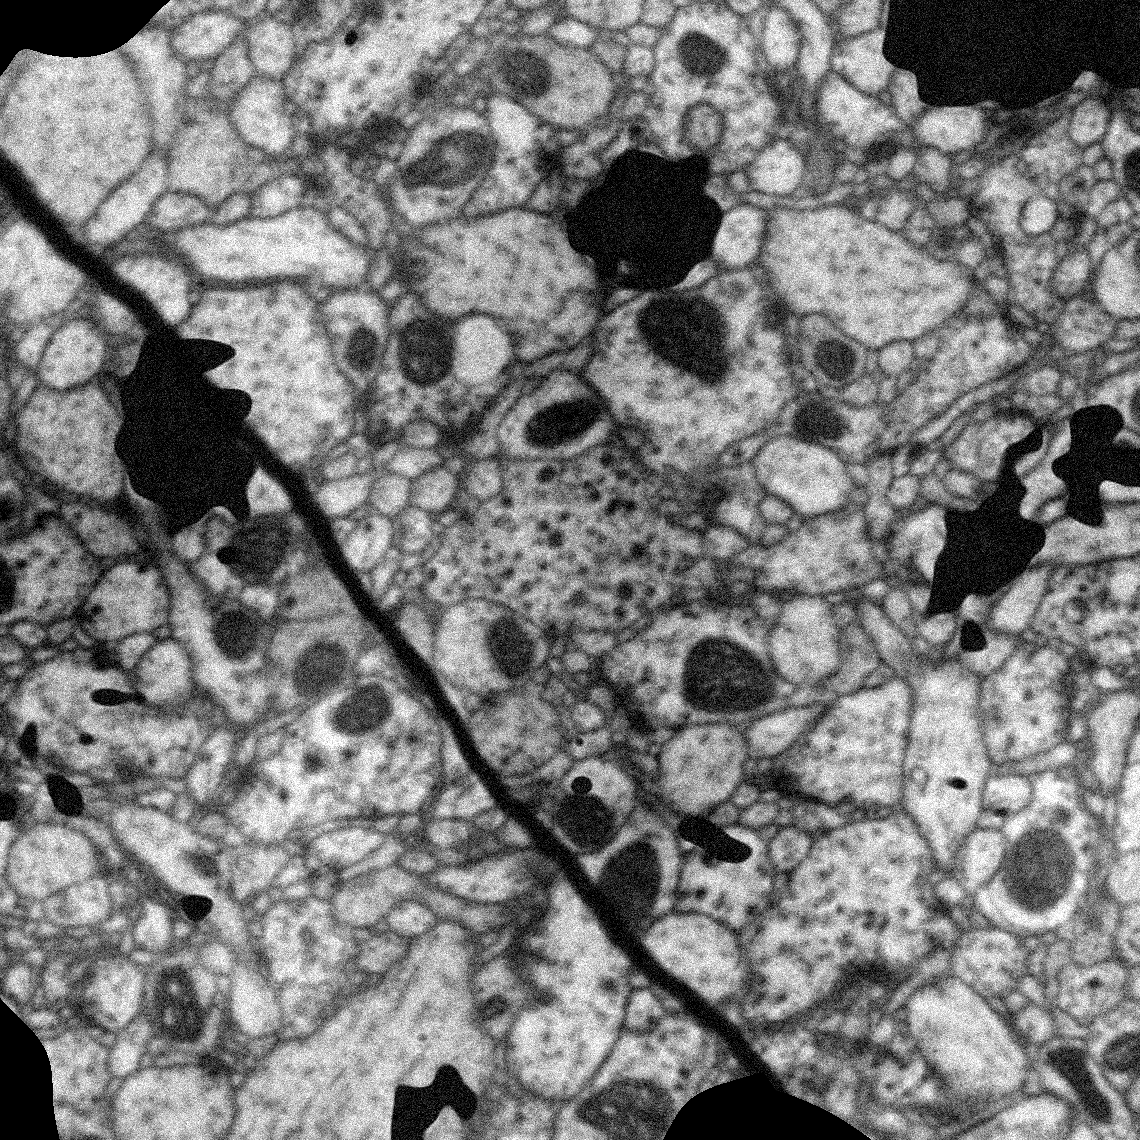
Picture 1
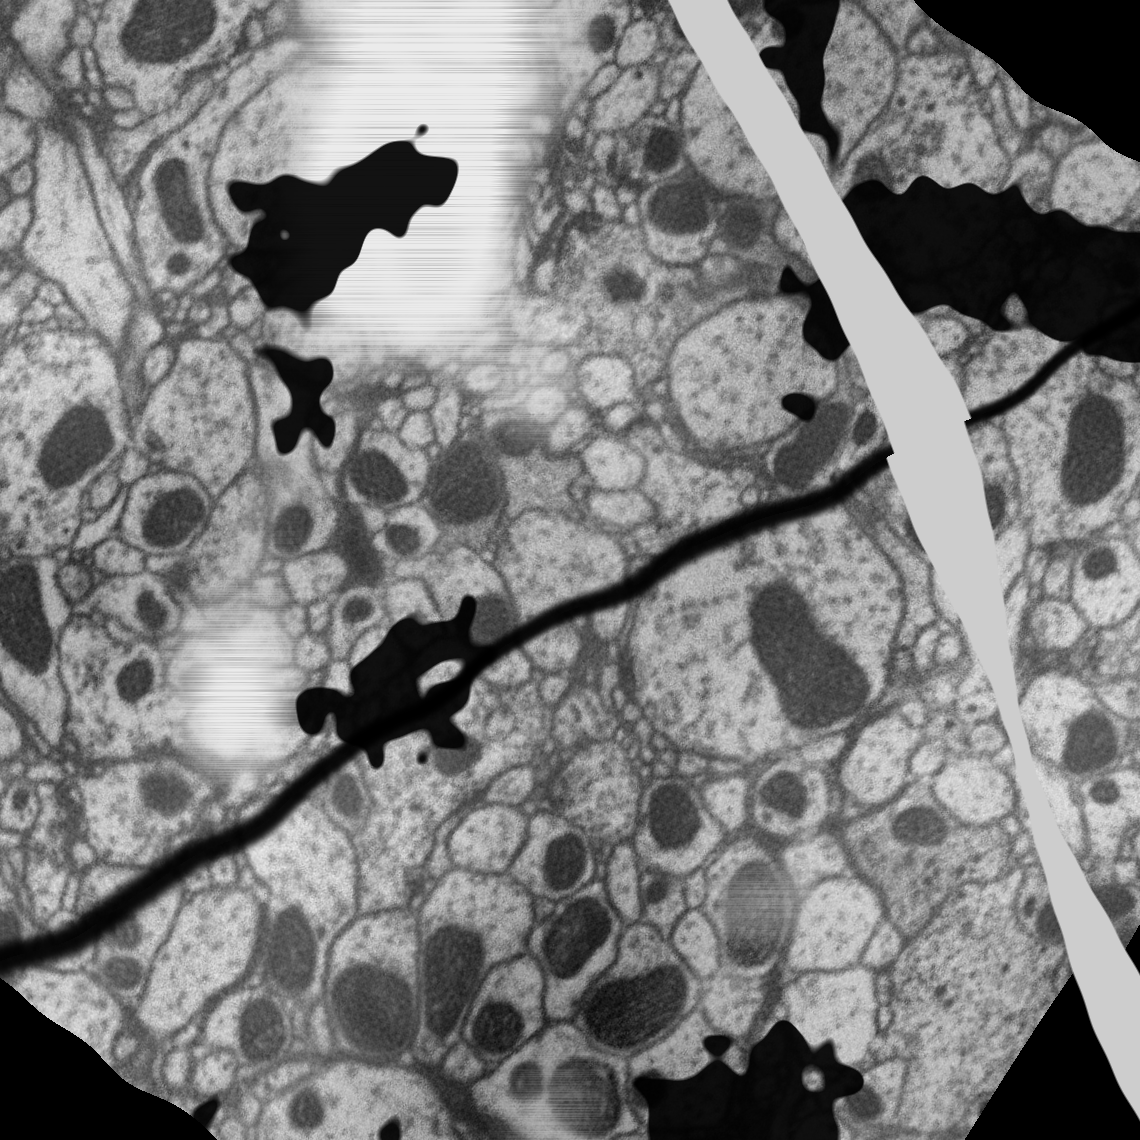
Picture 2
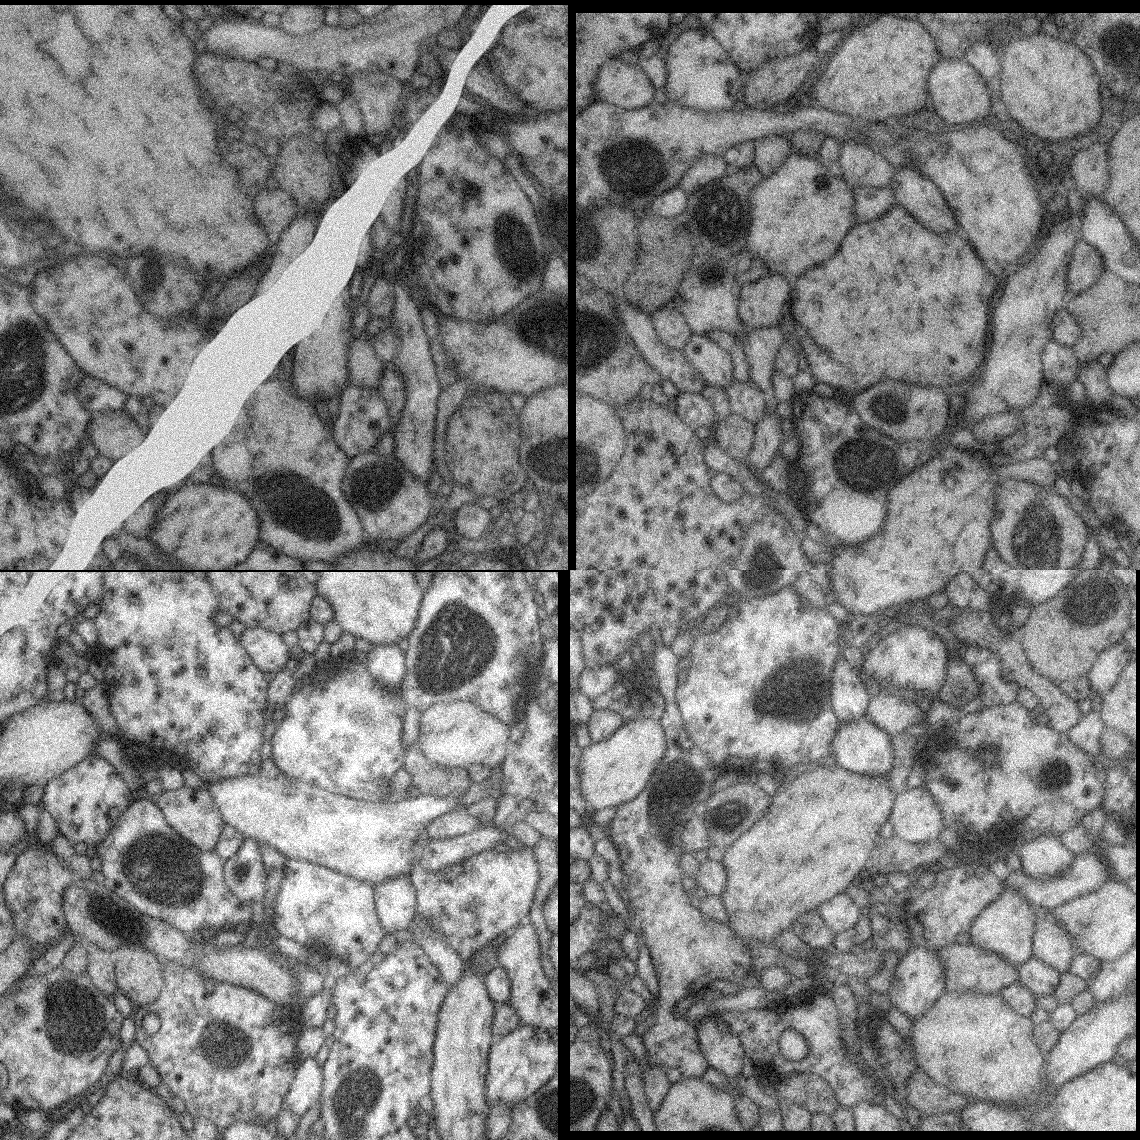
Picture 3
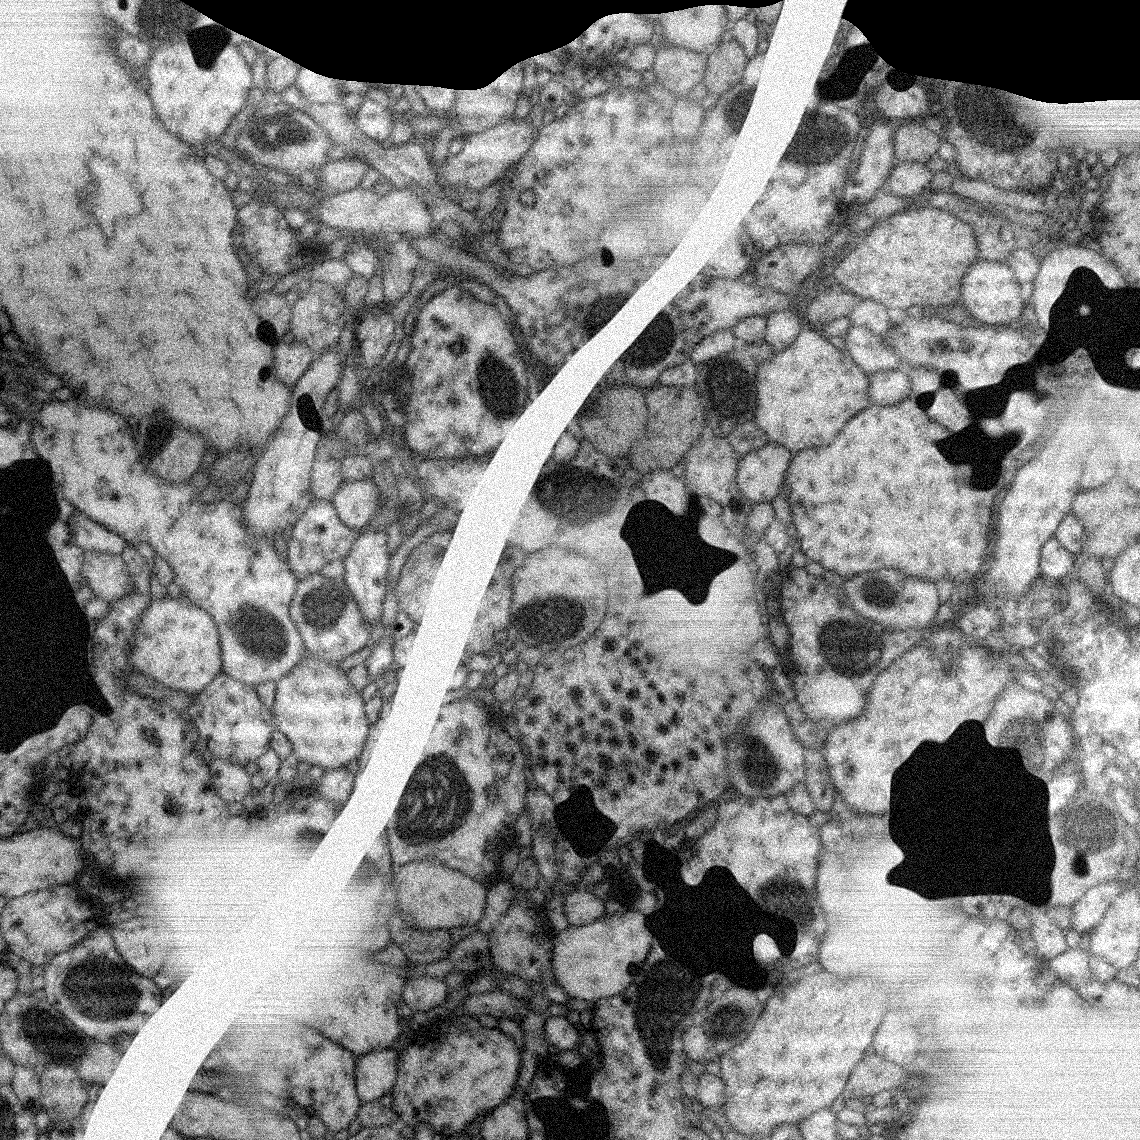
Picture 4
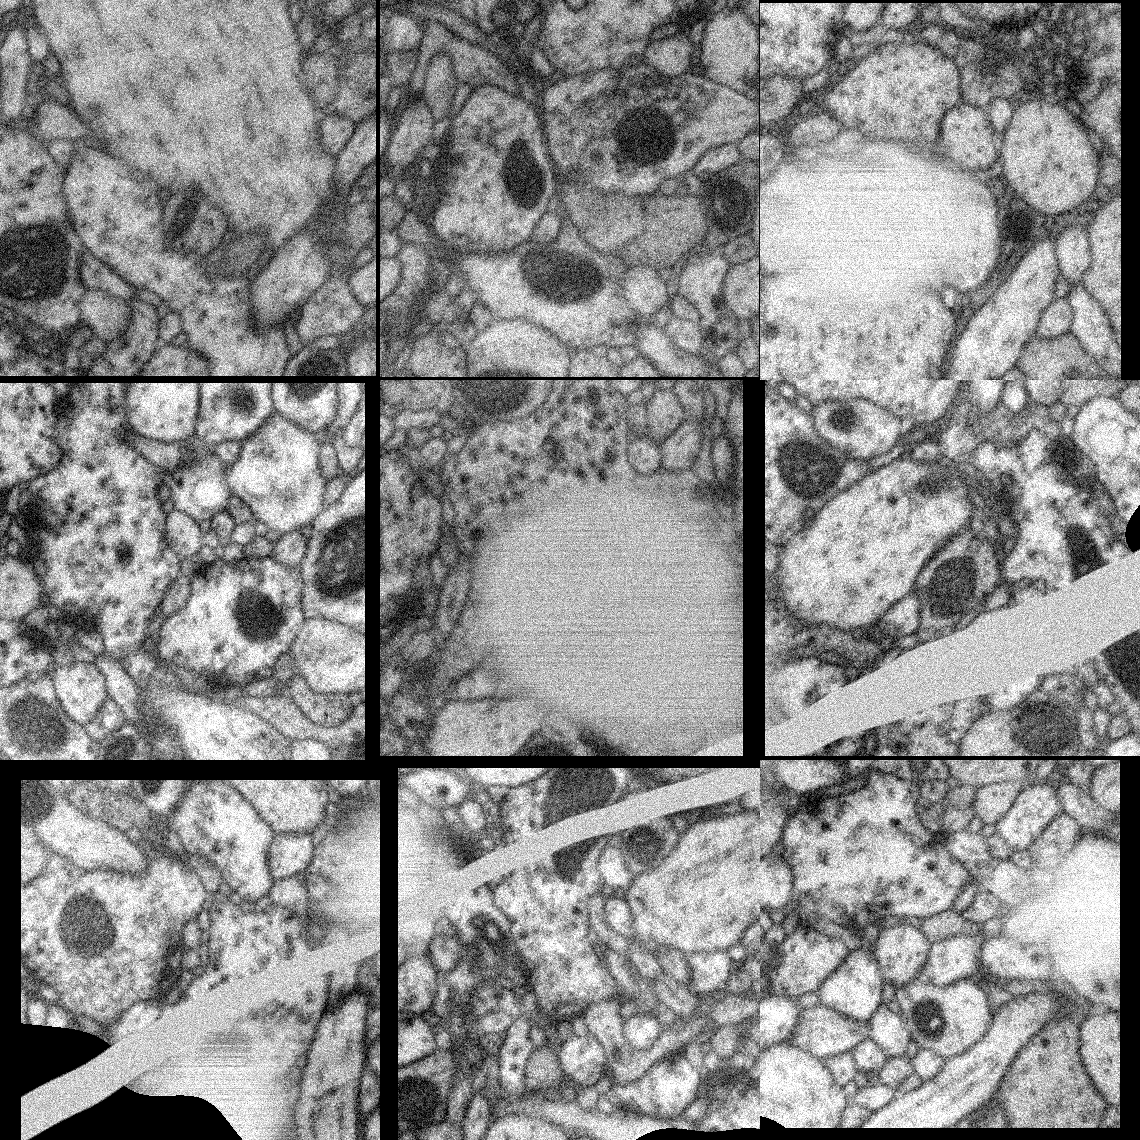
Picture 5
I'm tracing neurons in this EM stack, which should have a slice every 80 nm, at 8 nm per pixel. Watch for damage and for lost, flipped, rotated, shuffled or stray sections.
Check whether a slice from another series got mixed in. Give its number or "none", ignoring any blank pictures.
2

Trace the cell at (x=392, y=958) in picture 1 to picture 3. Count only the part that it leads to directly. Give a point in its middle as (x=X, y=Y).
(x=254, y=166)

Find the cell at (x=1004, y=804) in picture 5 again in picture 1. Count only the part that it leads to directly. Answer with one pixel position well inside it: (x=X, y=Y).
(x=569, y=32)

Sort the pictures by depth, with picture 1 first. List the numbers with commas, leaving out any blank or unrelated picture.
1, 3, 4, 5

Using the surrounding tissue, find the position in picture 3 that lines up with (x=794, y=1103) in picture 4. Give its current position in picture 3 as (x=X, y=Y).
(x=803, y=887)

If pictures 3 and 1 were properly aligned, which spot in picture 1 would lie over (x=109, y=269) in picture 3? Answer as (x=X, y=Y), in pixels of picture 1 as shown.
(x=515, y=1045)

